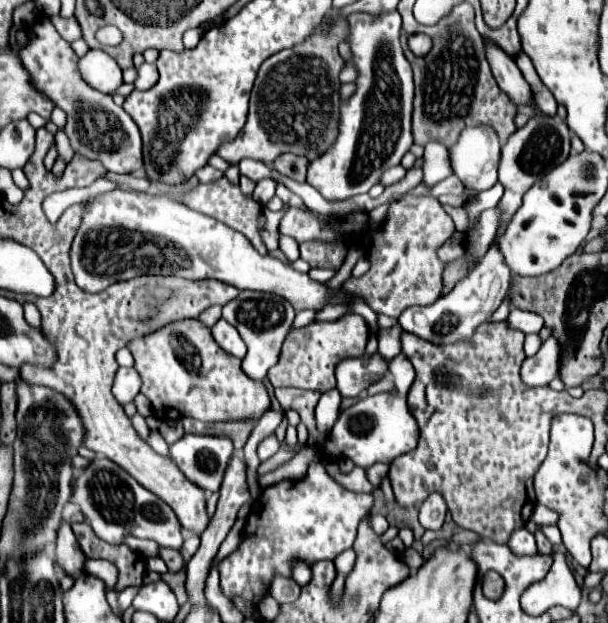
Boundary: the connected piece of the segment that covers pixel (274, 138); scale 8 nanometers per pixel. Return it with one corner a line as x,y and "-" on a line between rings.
339,16
325,38
321,34
311,34
305,42
267,58
251,90
247,124
233,142
223,142
217,154
227,162
239,162
245,156
273,162
283,152
305,154
309,160
321,156
337,136
341,104
339,72
345,66
337,46
345,36
347,22

